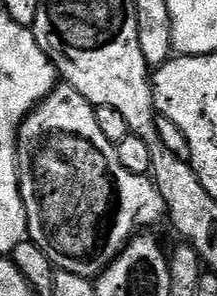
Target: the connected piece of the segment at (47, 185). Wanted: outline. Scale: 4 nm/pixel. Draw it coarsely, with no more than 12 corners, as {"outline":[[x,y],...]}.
{"outline":[[59,85],[22,120],[26,234],[93,280],[166,202]]}

